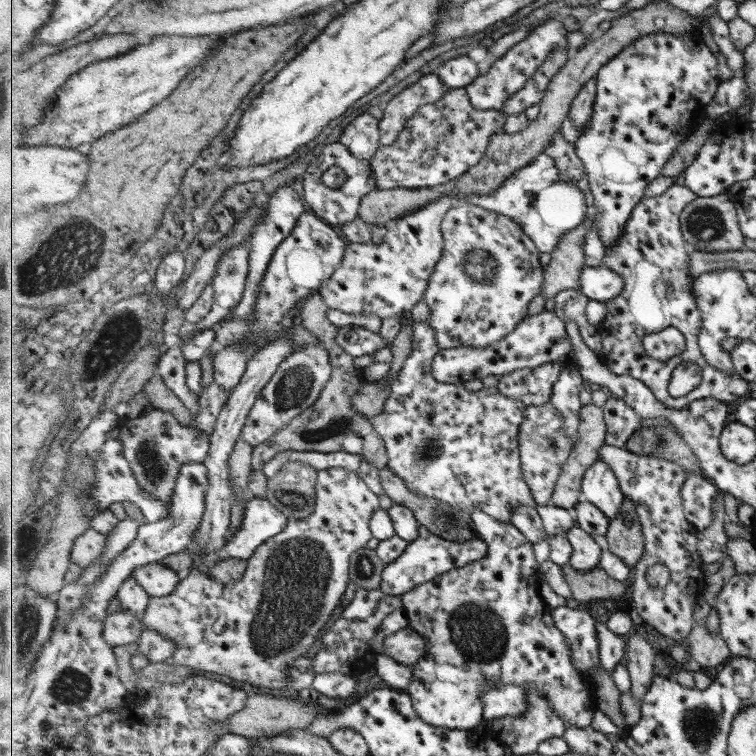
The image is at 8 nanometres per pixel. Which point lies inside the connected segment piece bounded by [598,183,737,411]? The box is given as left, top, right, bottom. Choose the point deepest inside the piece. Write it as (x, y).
(652, 256)

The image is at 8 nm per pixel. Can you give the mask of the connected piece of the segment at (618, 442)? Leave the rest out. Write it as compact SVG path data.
M609 394L602 410L608 427L604 442L608 445L625 448L634 432L645 425L645 419L632 405L617 396Z

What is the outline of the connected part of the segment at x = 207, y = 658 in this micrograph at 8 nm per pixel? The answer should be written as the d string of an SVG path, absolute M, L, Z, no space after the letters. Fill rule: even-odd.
M328 468L327 470L318 471L318 481L316 486L316 507L313 514L305 519L288 519L288 527L279 535L272 536L267 543L257 550L256 555L248 559L248 569L244 572L241 580L232 582L231 584L223 584L213 577L205 575L201 570L190 569L183 574L183 579L177 586L176 591L171 596L163 598L152 597L147 605L145 616L142 616L142 622L145 625L144 630L159 631L166 639L173 641L178 649L172 656L175 665L187 666L192 671L199 670L199 672L216 672L224 674L227 677L238 680L239 682L246 682L253 686L262 686L275 690L288 688L288 668L292 666L292 662L301 659L301 656L309 650L309 646L313 642L317 642L317 634L323 630L323 626L329 622L331 614L335 612L335 608L341 608L339 602L343 600L347 588L352 581L349 578L349 569L353 554L360 548L365 548L367 542L373 538L371 520L376 510L379 510L378 494L373 492L364 480L364 477L359 476L355 472L351 472L347 468Z

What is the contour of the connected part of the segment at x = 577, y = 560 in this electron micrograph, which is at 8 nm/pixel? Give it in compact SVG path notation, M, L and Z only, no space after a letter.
M576 523L576 526L571 528L565 535L574 548L570 562L573 568L587 571L593 570L596 566L602 564L602 546L600 542L594 539L593 534L589 534L580 527L580 524Z

